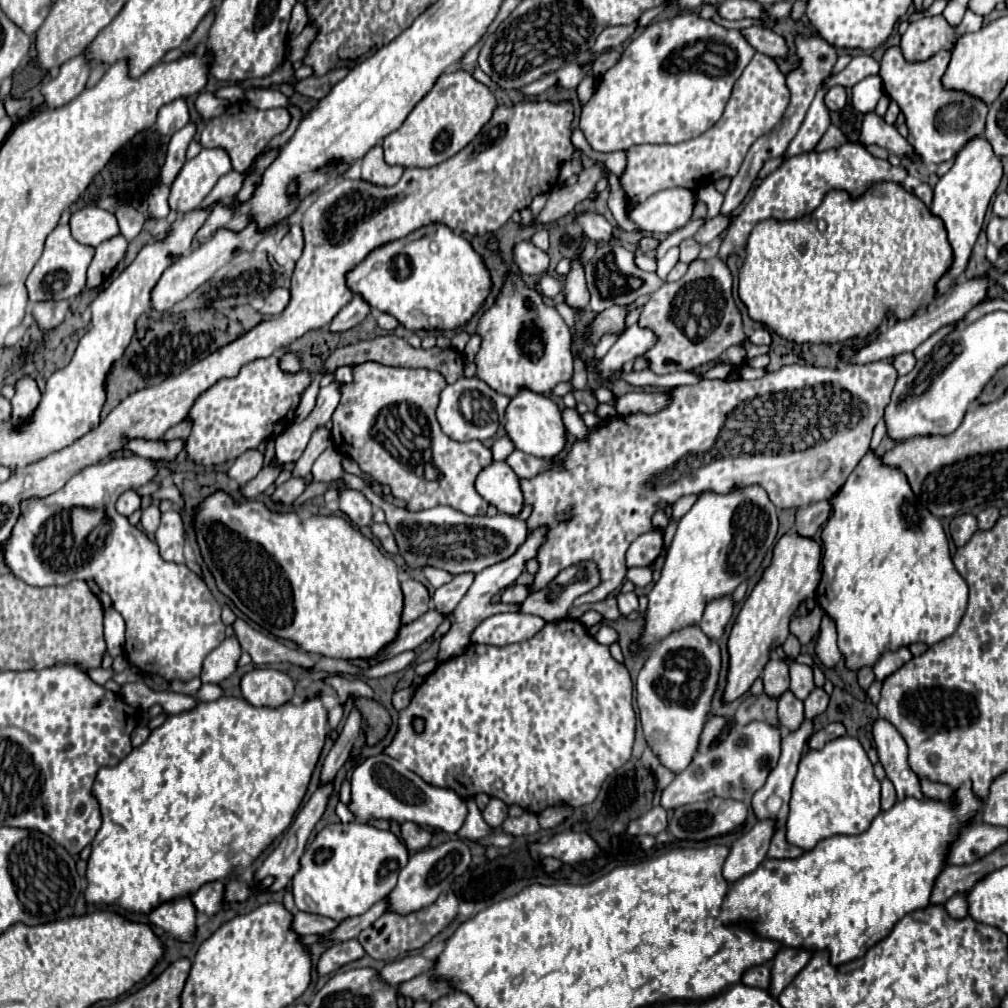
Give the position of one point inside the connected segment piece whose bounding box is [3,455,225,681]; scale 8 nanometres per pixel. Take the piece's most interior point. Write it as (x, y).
(166, 606)

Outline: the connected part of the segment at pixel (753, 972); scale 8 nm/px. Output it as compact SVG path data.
M755 965L745 971L741 977L741 983L747 987L757 987L757 989L767 989L771 981L771 969L767 965Z

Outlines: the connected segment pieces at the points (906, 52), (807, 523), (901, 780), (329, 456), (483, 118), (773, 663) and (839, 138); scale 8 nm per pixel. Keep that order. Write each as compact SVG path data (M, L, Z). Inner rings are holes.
M967 11L957 27L951 27L943 19L943 15L925 17L915 23L909 23L905 35L901 37L903 57L905 61L917 63L933 57L937 51L951 51L961 35L979 31L981 25L983 17L973 11Z
M827 501L811 503L809 507L799 507L795 515L795 531L801 537L813 537L823 523L829 519L831 505Z
M877 719L873 725L873 739L875 749L879 753L879 761L885 763L887 779L893 783L897 791L897 801L905 797L923 799L921 781L907 765L907 745L905 739L899 735L899 731L885 719Z
M325 449L313 463L313 479L321 483L333 483L343 479L345 471L341 467L341 453L337 449Z
M461 69L443 73L431 91L413 107L405 123L385 137L385 163L401 167L433 167L447 161L473 141L481 127L491 119L495 107L493 93L471 73Z
M771 659L763 671L763 685L765 693L771 699L779 699L789 689L789 667L781 659Z
M831 125L831 127L827 129L827 133L823 135L823 139L819 141L819 145L817 145L817 151L825 151L825 149L839 147L839 145L843 145L845 141L847 141L845 133L843 133L843 131L839 131L835 125Z

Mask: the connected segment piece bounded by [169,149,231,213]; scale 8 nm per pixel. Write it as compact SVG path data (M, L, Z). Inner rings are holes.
M203 149L191 161L185 161L171 183L169 205L177 213L193 211L215 187L217 179L231 171L231 159L223 149Z

